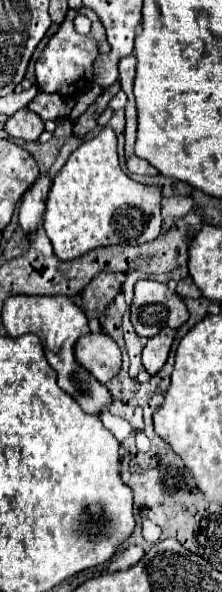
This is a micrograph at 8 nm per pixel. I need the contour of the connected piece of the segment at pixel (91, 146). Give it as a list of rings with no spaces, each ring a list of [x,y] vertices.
[[[105,127],[97,137],[85,141],[81,147],[77,147],[71,157],[67,159],[65,167],[57,173],[53,179],[53,187],[49,191],[47,209],[43,227],[47,231],[47,237],[51,239],[51,245],[55,249],[55,255],[61,261],[73,261],[81,255],[107,245],[141,245],[153,241],[161,231],[161,191],[159,187],[149,187],[131,181],[119,167],[117,159],[117,137],[111,127]]]

